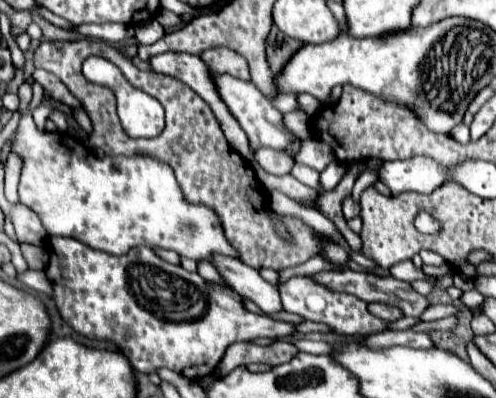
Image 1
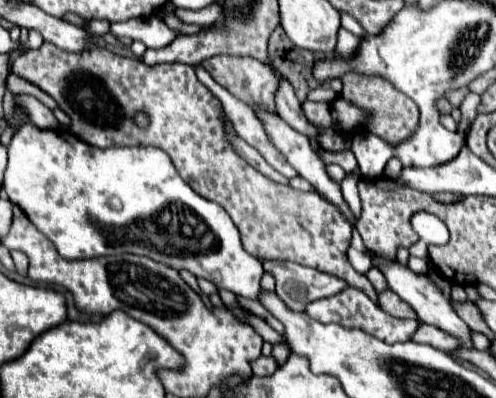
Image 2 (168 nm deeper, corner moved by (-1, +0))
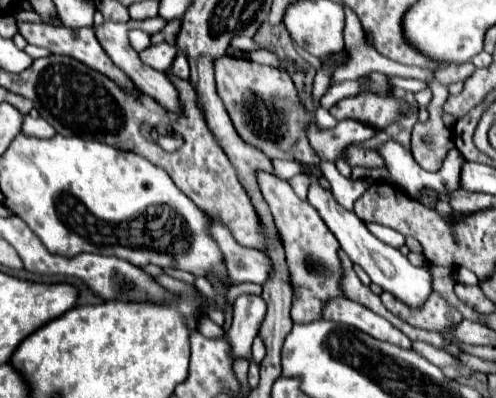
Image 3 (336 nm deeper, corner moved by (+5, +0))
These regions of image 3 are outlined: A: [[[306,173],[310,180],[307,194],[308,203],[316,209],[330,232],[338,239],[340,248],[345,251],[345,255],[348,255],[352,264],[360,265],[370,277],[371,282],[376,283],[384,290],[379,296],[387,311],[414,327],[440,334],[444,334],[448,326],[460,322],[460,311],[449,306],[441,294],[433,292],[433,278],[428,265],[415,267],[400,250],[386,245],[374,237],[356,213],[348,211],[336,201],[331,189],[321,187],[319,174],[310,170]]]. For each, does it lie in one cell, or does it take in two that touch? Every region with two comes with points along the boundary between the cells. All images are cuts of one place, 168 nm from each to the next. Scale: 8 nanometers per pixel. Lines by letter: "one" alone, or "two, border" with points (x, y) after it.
A: two, border (384, 291), (393, 294), (412, 308), (421, 306), (433, 292)

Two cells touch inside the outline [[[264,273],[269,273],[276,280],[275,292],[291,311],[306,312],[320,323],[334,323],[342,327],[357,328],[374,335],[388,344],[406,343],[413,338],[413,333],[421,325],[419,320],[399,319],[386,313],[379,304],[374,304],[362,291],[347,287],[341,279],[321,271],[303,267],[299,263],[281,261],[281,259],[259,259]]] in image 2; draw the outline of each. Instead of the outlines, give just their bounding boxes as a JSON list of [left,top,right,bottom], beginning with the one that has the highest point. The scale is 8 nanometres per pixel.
[[259,259,347,312],[305,287,421,344]]

